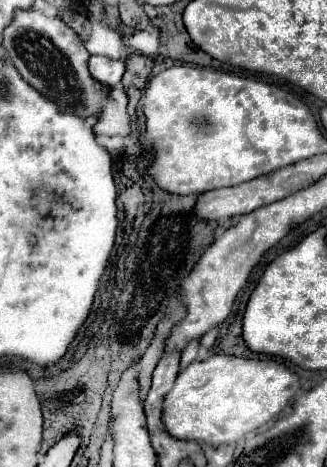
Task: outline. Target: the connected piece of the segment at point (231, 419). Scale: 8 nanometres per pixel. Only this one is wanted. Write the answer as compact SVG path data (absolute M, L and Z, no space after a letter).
M212 355L206 361L192 361L178 373L172 391L164 397L162 423L176 439L200 441L210 447L230 445L276 417L298 391L298 375L280 361Z

